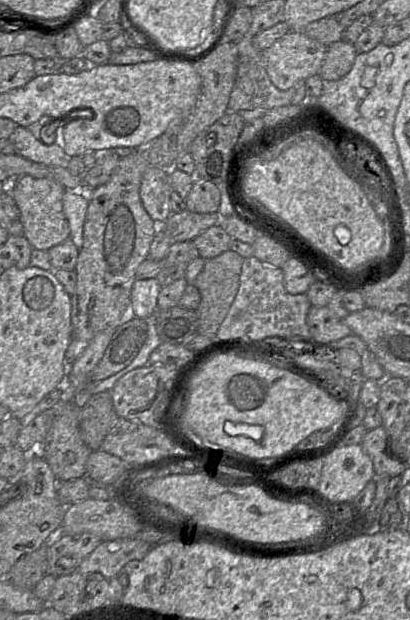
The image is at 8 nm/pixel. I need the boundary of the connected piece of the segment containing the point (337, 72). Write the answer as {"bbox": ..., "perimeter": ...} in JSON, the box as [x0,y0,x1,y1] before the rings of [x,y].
{"bbox":[319,39,357,81],"perimeter":[[[343,39],[332,43],[327,47],[319,76],[323,81],[343,78],[351,70],[357,54],[354,44]]]}

